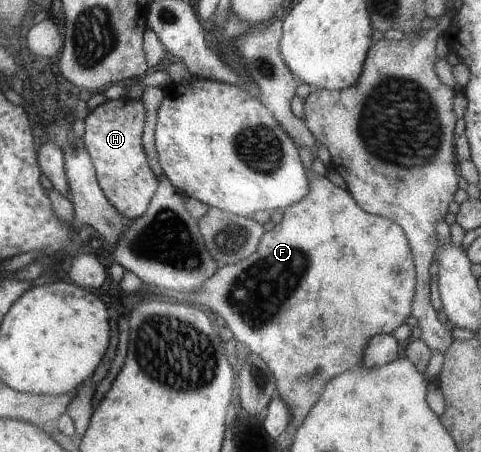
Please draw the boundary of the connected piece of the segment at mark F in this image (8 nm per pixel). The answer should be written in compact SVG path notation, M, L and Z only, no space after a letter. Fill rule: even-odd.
M310 170L307 171L308 192L303 199L297 203L287 206L283 212L283 219L275 224L271 231L266 231L260 239L257 251L248 255L246 258L233 264L222 265L219 269L208 277L203 285L194 292L178 292L168 290L167 288L147 286L147 293L157 293L175 297L179 302L185 302L193 305L205 305L209 307L216 315L221 315L226 321L226 326L232 331L235 339L245 343L251 353L259 355L269 369L276 377L277 395L288 405L292 418L288 423L287 435L295 435L298 427L305 421L315 402L321 397L322 391L329 383L330 379L348 371L355 366L361 366L364 363L364 351L370 339L377 334L391 334L399 327L406 323L406 319L411 316L412 301L415 295L416 286L416 265L413 259L412 249L408 242L407 236L400 225L394 221L384 218L377 214L370 214L363 211L355 198L348 190L334 185L327 177L321 176Z

